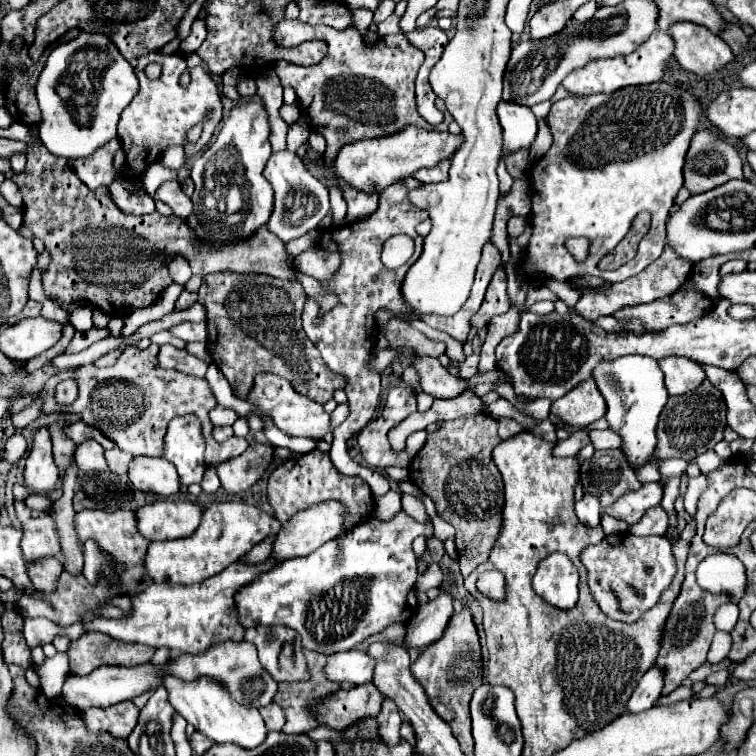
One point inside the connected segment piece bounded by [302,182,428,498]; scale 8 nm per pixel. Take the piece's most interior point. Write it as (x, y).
(345, 336)

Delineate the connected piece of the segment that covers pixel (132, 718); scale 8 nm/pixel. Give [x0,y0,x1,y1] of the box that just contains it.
[80,701,140,738]

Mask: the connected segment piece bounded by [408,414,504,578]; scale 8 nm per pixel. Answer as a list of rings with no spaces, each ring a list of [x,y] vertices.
[[[478,414],[474,418],[460,418],[450,420],[442,426],[440,432],[428,434],[424,448],[412,458],[410,462],[410,482],[414,482],[420,492],[430,496],[436,504],[436,512],[442,520],[450,522],[456,528],[456,550],[458,550],[458,564],[462,576],[466,578],[478,564],[482,564],[490,550],[494,548],[500,524],[502,524],[502,510],[504,510],[504,482],[502,476],[492,460],[492,450],[498,446],[500,436],[496,432],[496,420],[490,414]]]

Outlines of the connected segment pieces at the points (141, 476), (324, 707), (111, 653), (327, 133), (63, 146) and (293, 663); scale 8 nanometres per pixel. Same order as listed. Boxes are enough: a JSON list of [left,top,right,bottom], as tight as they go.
[[128,456,180,496],[314,682,384,730],[68,632,154,676],[274,20,432,158],[36,32,138,160],[244,626,306,682]]

